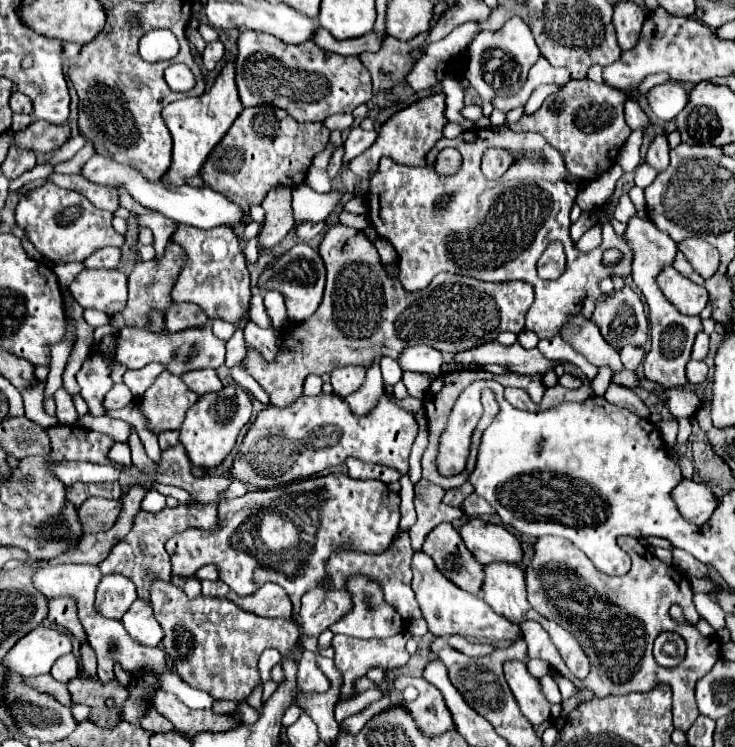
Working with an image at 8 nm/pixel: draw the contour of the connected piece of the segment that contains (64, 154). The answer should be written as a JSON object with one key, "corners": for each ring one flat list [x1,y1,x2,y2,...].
{"corners":[[76,134,76,136,72,136,62,148,58,148,48,162,50,162,50,164,58,164,58,162,62,162,62,160,70,160,84,144,86,144,86,140,84,140,80,134]]}

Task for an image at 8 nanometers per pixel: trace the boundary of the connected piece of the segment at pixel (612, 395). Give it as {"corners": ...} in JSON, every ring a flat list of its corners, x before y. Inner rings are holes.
{"corners":[[620,384,608,386,608,390,606,390,606,400,608,400,610,404,628,408,630,412,634,412,634,414,638,414,638,416,644,416,644,418,650,416,650,410,646,408,646,404,636,396,634,390,630,390,630,388,626,388,626,386,620,386]]}

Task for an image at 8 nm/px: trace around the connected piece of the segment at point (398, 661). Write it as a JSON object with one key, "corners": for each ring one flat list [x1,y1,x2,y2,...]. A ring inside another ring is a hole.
{"corners":[[404,630,396,636,390,636,390,638,382,638,382,640,376,640,376,638,358,640,358,638,348,638,348,636,334,636,334,640,332,640,332,648,336,650,334,664,336,664,336,670,340,670,340,674,342,674,340,700,354,698,356,680,364,678,370,668,382,668,384,672,392,672,392,670,398,670,404,664,408,664,410,654,406,652,406,642,408,642,410,636,412,634,408,630]]}

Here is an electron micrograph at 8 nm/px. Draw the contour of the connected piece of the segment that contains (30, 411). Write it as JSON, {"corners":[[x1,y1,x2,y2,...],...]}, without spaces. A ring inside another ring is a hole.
{"corners":[[39,380,34,384,34,388,22,392,22,398,24,398,24,415,44,429,48,429,58,424,56,417,51,417,46,414,43,407,44,400,44,387,45,383,43,380]]}

